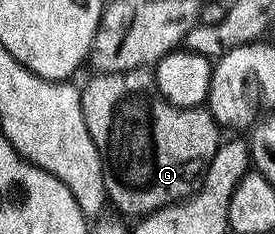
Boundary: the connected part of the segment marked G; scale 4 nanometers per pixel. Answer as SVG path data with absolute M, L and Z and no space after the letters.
M147 69L95 73L91 77L81 87L83 113L85 125L103 163L104 189L110 206L124 211L119 212L124 216L142 217L170 203L182 203L194 195L221 142L221 128L210 111L198 107L175 107L167 102L166 97L155 88L154 74Z

